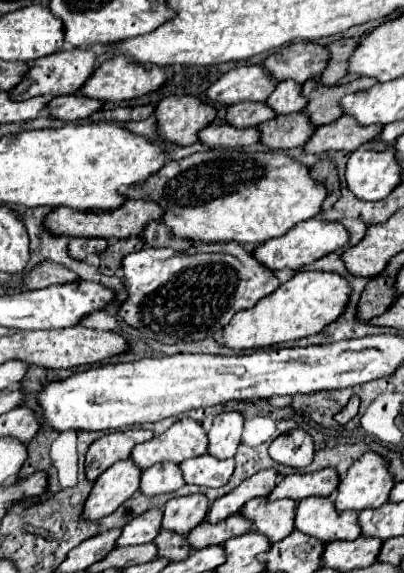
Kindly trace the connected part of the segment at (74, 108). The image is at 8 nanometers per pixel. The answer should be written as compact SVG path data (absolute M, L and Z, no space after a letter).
M70 94L70 96L52 98L52 100L48 102L48 106L46 106L46 112L48 112L52 118L60 118L60 120L66 120L66 122L74 122L74 120L84 120L84 118L88 118L92 112L100 110L102 106L104 106L102 100Z

